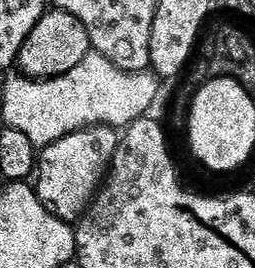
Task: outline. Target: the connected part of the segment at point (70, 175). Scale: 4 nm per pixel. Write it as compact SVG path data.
M86 126L84 130L76 130L59 140L55 140L50 146L44 147L40 151L37 159L35 171L35 189L39 200L57 218L62 218L64 222L76 223L84 218L85 211L89 209L93 199L97 197L98 190L101 189L110 166L113 165L113 157L117 151L119 134L112 126Z

